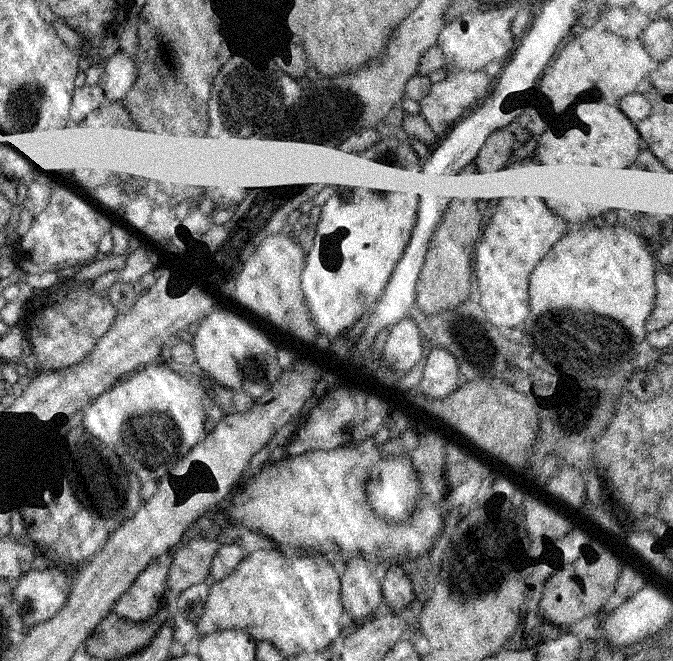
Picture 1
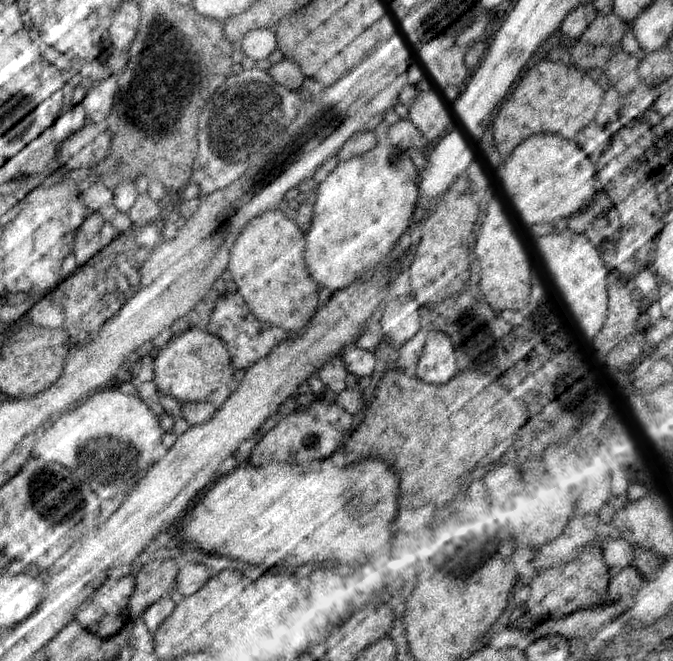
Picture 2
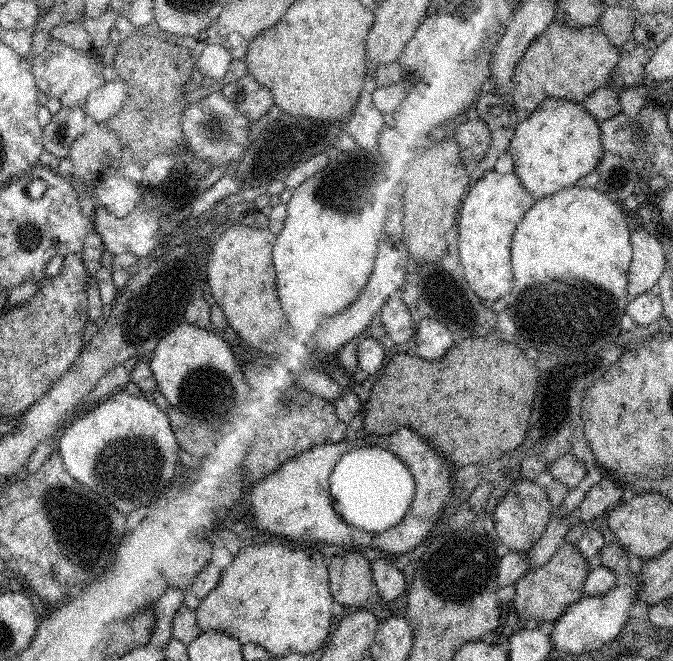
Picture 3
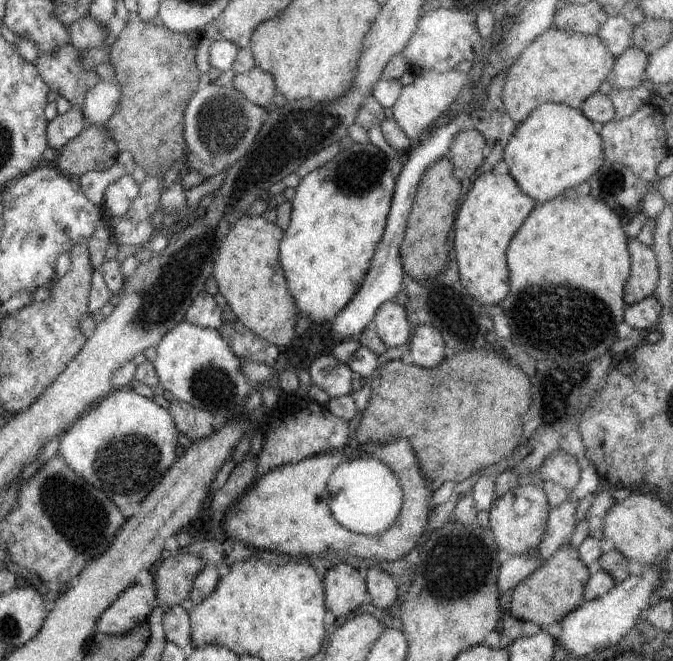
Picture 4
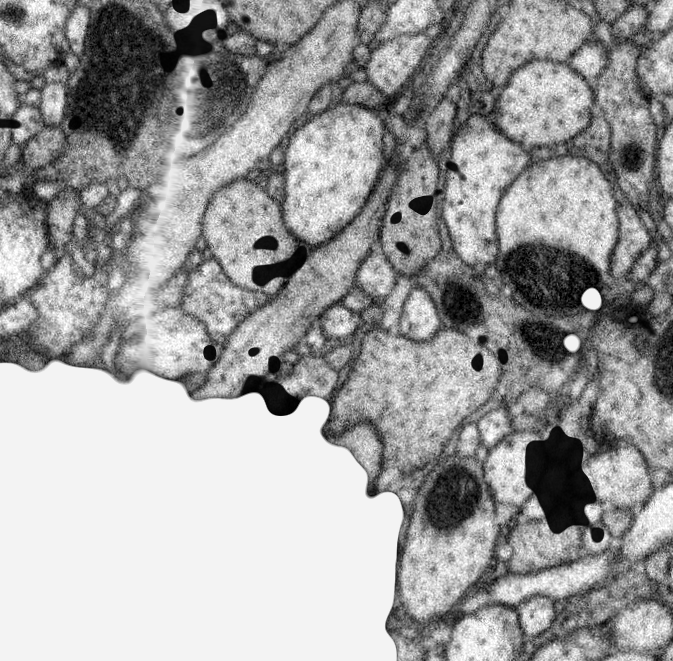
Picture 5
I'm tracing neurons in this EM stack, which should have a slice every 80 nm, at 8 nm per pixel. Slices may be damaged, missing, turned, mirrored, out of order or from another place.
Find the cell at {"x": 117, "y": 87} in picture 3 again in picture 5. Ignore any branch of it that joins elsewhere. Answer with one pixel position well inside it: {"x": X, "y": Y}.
{"x": 52, "y": 104}

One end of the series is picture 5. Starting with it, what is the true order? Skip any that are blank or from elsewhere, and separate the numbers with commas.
5, 2, 1, 4, 3

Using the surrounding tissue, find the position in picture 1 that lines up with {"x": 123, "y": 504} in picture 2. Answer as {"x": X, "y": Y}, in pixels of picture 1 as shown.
{"x": 161, "y": 488}

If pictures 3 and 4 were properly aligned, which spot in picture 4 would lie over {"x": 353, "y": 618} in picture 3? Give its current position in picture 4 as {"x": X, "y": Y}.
{"x": 348, "y": 625}

